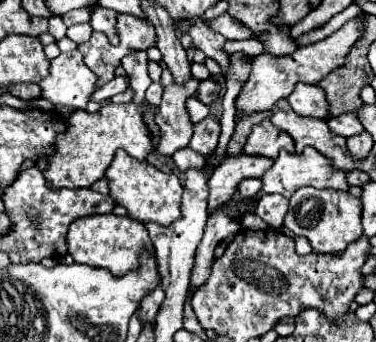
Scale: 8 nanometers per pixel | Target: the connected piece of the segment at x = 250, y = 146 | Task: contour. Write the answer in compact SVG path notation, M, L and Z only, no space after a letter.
M270 119L256 125L252 129L246 145L244 145L244 153L262 155L262 157L268 157L268 159L276 159L280 149L286 149L286 151L294 153L294 141L288 133L274 127L270 123Z

